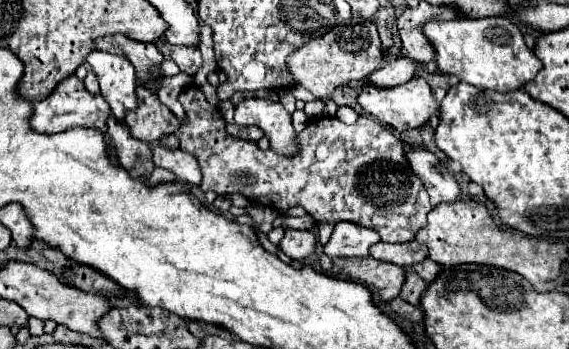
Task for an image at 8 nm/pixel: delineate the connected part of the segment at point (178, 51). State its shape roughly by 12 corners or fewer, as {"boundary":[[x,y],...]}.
{"boundary":[[157,39],[163,59],[171,59],[187,75],[201,67],[201,51]]}

